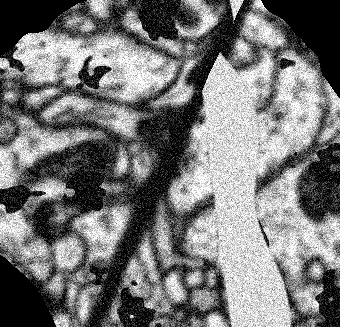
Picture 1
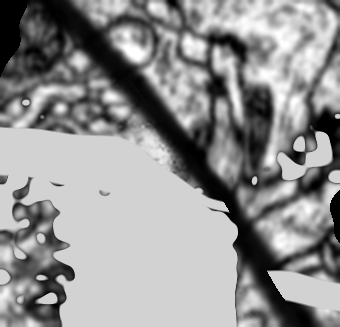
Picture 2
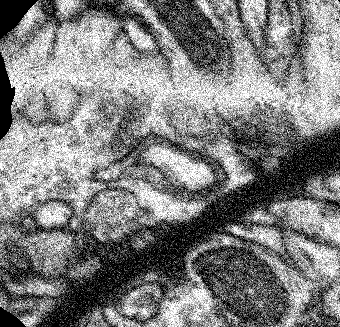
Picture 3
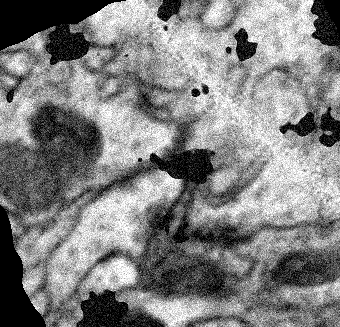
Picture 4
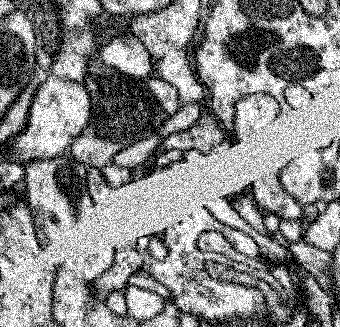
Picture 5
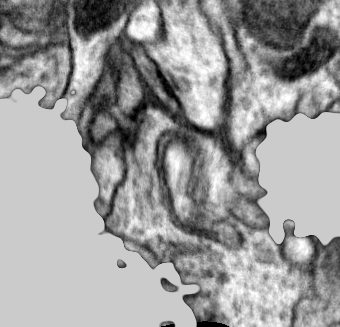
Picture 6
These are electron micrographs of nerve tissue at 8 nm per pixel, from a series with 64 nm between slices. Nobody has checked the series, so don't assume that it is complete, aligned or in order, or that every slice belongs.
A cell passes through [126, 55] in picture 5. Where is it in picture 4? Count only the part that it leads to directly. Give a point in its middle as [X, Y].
[112, 273]

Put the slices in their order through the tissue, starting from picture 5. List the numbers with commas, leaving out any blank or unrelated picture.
5, 2, 1, 4, 6, 3

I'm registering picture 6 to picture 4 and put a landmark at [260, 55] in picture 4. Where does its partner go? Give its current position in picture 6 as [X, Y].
[240, 266]

